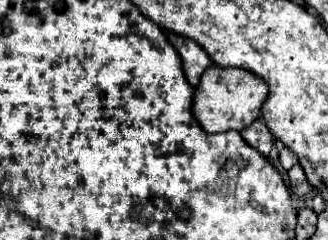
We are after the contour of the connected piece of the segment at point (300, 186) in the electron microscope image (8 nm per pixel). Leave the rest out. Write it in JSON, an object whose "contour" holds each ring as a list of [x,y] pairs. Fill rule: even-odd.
{"contour":[[[300,164],[292,166],[288,170],[288,176],[290,176],[290,188],[296,196],[306,196],[306,194],[312,192],[312,184],[306,180],[306,172],[302,170]]]}

